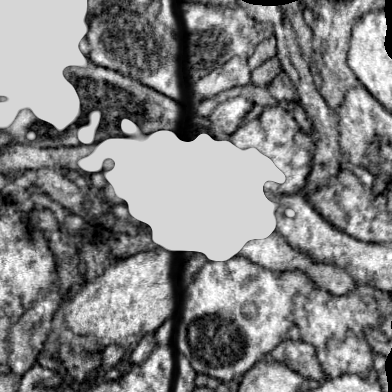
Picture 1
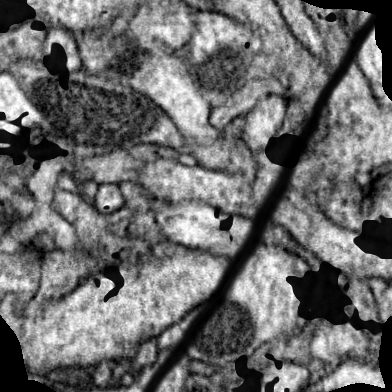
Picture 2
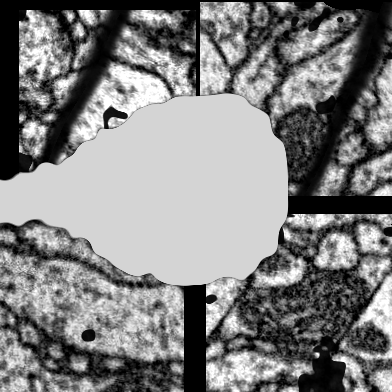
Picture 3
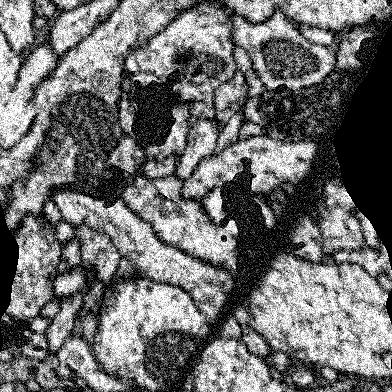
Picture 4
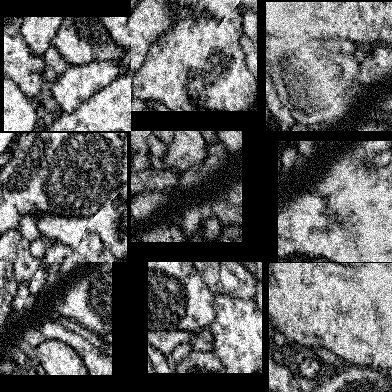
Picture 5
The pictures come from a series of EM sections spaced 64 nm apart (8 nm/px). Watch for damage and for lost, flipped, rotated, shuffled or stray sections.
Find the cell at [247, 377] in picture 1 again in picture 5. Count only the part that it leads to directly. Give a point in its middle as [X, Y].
[66, 369]

